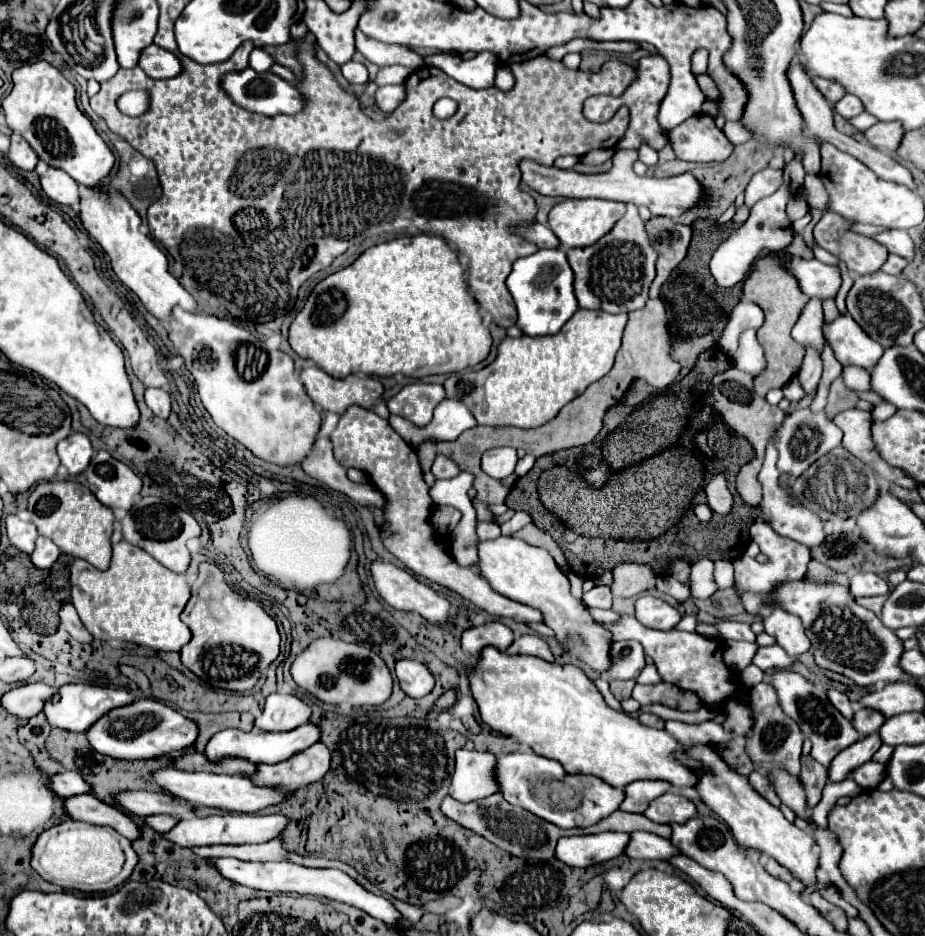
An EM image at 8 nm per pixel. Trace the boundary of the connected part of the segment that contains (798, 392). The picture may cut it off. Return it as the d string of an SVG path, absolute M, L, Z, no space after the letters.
M792 377L792 381L788 381L782 391L784 391L784 397L786 397L788 401L800 401L800 399L804 397L804 391L802 391L802 387L800 387L798 377Z

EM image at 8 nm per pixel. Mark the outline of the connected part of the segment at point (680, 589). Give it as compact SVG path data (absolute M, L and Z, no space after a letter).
M662 577L662 579L658 579L656 587L658 587L658 591L668 593L668 595L672 595L678 601L686 601L690 597L690 589L684 583L676 581L674 577Z

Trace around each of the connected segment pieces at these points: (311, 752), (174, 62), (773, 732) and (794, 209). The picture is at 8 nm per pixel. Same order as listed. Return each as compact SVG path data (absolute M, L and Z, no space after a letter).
M322 743L292 755L290 759L274 765L258 765L256 773L244 775L258 787L276 787L284 791L294 791L298 787L320 781L330 769L330 753Z
M148 45L142 51L138 65L152 79L170 79L170 77L176 77L182 73L180 59L174 53L162 49L158 45Z
M758 683L752 687L750 691L752 695L752 707L754 707L754 715L756 715L756 725L752 735L746 741L746 753L752 759L752 763L764 771L768 771L774 763L784 765L790 773L798 775L800 773L800 753L802 753L802 741L804 735L798 727L798 723L794 719L790 719L788 715L784 715L778 697L776 697L776 689L770 683Z
M792 198L786 207L786 213L792 222L802 218L808 212L809 208L807 203L796 198Z

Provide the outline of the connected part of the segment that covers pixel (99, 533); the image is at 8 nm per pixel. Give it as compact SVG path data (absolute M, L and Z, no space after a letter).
M40 481L28 499L28 511L32 513L32 523L38 527L38 533L52 539L64 553L86 559L100 571L108 569L114 513L110 507L104 507L86 485L72 481Z

